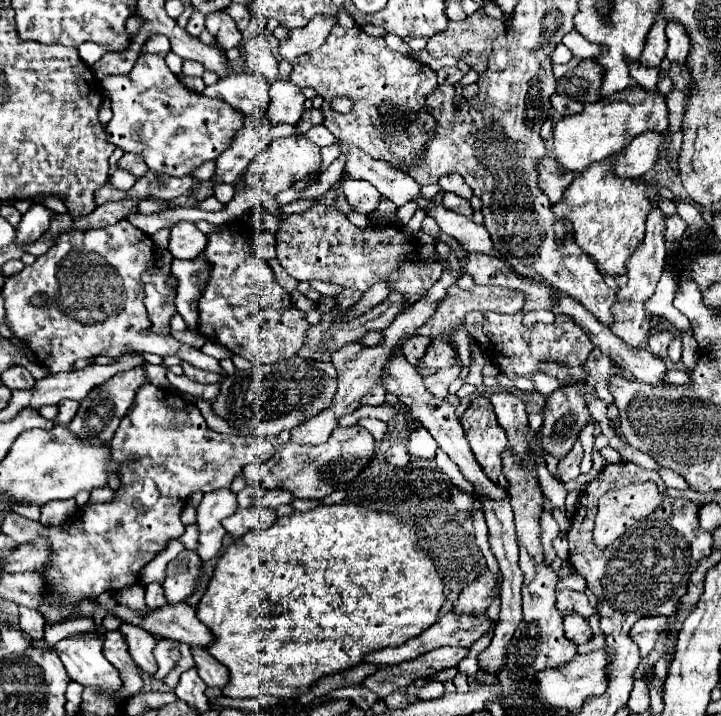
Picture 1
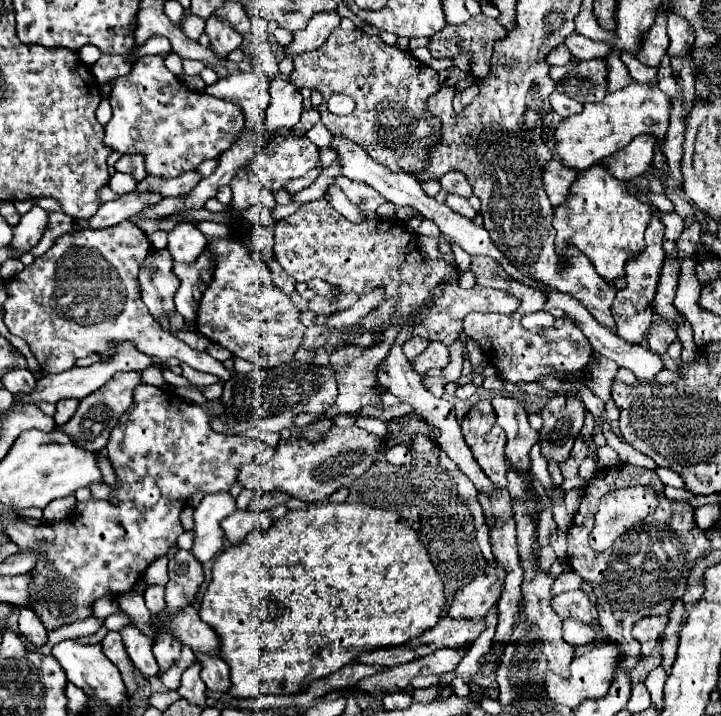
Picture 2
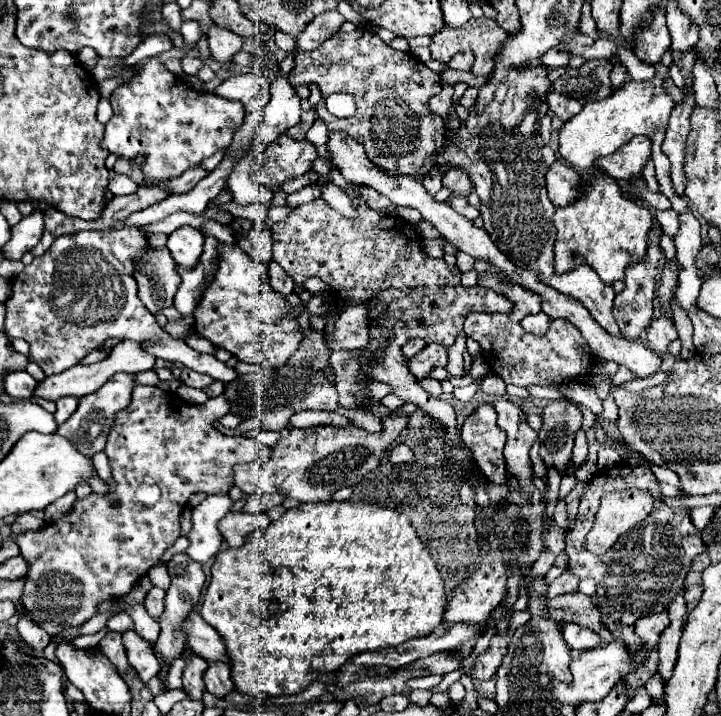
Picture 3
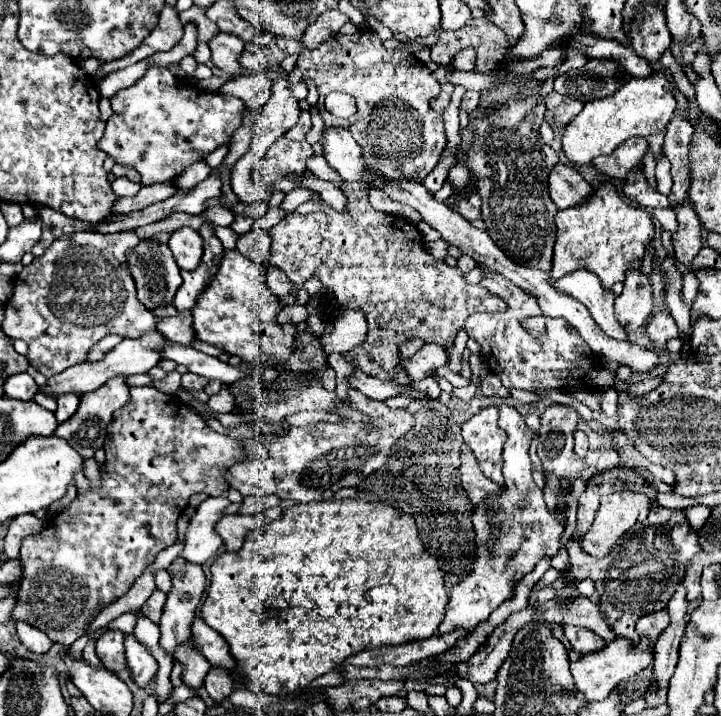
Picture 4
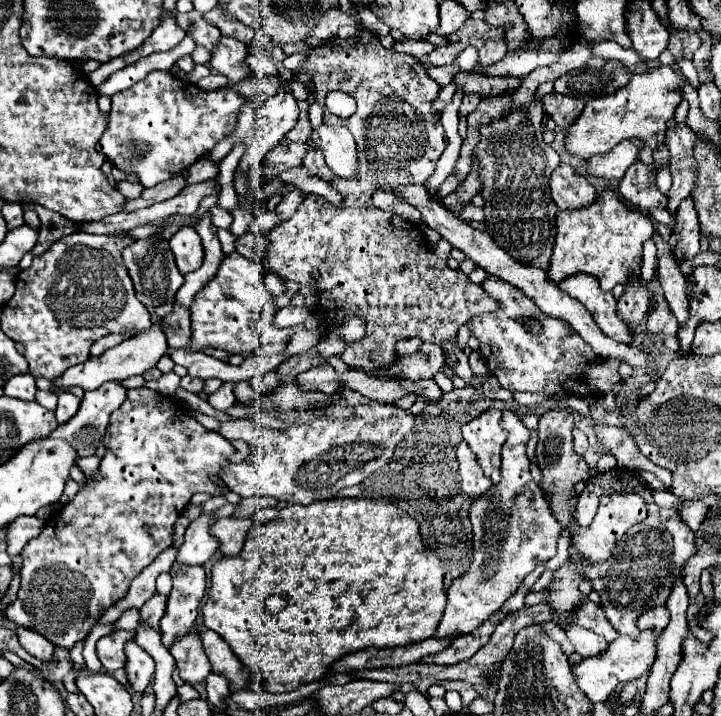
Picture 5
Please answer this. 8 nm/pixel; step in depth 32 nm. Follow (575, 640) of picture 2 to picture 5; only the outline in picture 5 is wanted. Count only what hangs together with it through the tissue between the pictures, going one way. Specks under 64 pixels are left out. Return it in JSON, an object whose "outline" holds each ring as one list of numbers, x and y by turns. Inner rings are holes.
{"outline":[[568,626,566,628,566,636,570,638,570,642,574,644,576,652,582,658,590,658,590,656,600,656,606,652,608,642,602,636,596,636,594,632,588,632,586,628,576,628,576,626]]}

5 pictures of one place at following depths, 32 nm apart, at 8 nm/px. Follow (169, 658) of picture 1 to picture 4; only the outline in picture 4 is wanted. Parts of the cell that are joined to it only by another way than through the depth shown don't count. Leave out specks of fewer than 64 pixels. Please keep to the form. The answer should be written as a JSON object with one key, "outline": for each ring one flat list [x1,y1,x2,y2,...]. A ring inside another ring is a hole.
{"outline":[[176,558,172,562,168,572,172,576,172,590,168,592,168,600,166,600,166,606,164,606,164,616,160,618,160,634,162,634,160,646,168,654,172,654,172,648,176,648,176,644,188,640,188,636,190,636,190,626,194,622,196,608,198,608,200,598,202,598,204,588,206,588,206,576,204,576,202,566,184,564,184,560,180,560,180,558]]}

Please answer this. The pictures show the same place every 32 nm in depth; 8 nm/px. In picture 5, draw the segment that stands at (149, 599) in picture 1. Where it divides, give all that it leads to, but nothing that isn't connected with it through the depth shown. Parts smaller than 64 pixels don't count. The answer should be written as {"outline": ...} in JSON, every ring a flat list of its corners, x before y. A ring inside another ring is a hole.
{"outline":[[154,594,142,608,140,608,140,622,152,626,154,630,160,632,160,618,166,612,166,596,162,594]]}

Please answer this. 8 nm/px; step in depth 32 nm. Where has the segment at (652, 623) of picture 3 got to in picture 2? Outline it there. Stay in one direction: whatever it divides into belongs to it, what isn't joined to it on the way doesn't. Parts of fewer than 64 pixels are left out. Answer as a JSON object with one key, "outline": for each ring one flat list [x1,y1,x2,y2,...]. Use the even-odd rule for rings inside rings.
{"outline":[[648,616,648,618,642,618,634,624,634,636,642,644,644,656,654,650,666,624,668,624,668,616]]}

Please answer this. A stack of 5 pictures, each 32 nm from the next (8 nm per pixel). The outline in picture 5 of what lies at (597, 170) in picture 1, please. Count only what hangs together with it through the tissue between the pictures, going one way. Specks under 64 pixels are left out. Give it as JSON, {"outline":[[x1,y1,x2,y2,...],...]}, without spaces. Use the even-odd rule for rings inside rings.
{"outline":[[612,190,600,194,592,208,576,212,558,212,556,216,556,242,554,254,550,258,548,280,562,282,578,272,590,274,598,280,604,292,612,290,616,284,628,284,632,276,638,276,642,266,642,244,652,238,652,220,642,212,628,208]]}

